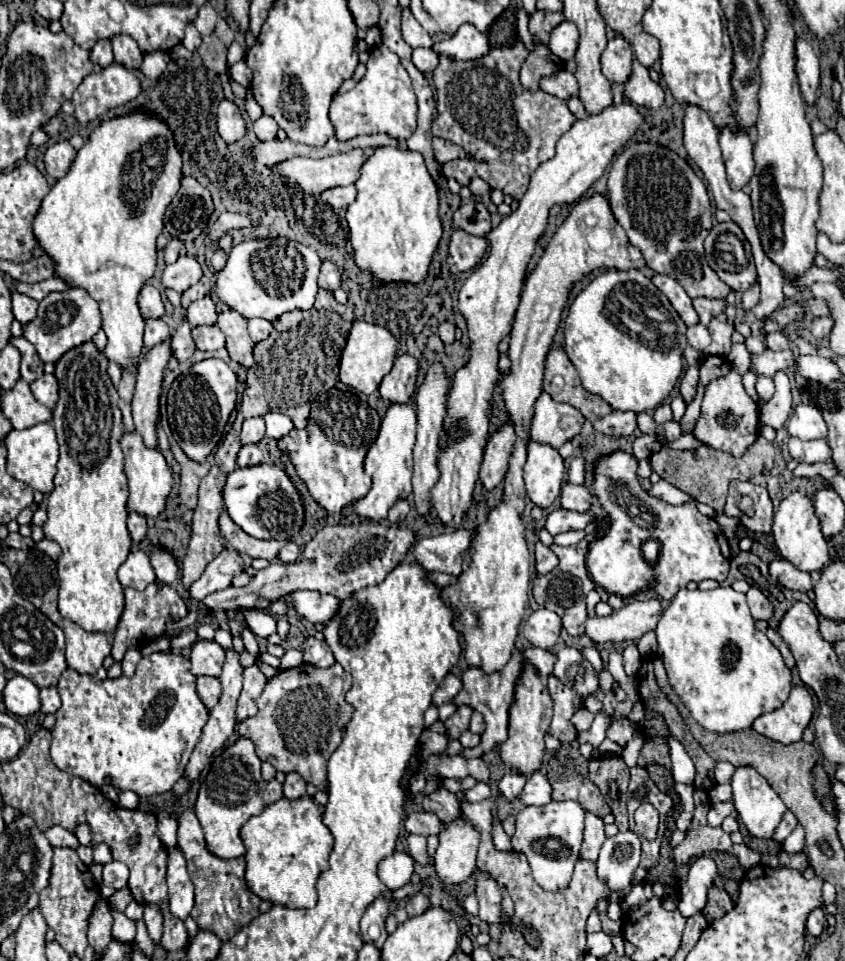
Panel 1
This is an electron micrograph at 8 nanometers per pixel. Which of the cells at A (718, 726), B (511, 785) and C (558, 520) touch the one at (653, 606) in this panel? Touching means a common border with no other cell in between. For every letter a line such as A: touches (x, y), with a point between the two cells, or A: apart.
A: touches (659, 617)
B: apart
C: apart

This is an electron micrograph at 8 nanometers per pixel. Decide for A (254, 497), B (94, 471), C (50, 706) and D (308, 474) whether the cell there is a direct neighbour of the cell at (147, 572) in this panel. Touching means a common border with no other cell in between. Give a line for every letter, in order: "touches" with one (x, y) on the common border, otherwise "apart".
A: apart
B: touches (118, 569)
C: apart
D: apart

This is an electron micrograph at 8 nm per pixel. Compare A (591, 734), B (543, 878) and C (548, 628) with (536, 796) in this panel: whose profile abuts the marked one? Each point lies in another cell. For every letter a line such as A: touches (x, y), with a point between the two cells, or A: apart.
A: apart
B: touches (540, 805)
C: apart

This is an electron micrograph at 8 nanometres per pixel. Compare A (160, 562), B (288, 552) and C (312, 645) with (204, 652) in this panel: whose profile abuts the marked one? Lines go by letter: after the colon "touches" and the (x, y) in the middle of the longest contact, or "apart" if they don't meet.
A: apart
B: apart
C: apart

